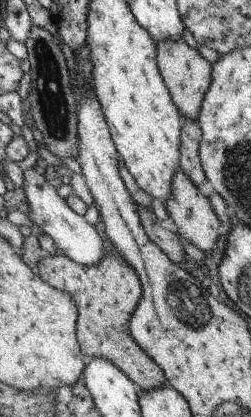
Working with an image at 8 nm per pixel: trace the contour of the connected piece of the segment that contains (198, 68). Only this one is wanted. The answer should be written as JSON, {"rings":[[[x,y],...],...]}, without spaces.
{"rings":[[[182,38],[156,42],[155,50],[157,68],[169,91],[172,103],[184,119],[196,120],[202,96],[210,83],[211,65],[200,56],[197,50],[190,48]]]}

